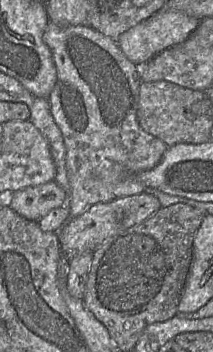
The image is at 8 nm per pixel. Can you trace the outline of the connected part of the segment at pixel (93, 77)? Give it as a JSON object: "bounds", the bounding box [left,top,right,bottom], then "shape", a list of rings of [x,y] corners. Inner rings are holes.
{"bounds":[42,21,167,218],"shape":[[[49,21],[42,38],[51,51],[57,72],[56,83],[47,100],[66,149],[66,169],[70,185],[66,207],[69,210],[69,218],[82,214],[94,204],[147,190],[134,176],[155,167],[162,159],[167,146],[142,130],[139,125],[137,109],[141,80],[138,66],[124,55],[115,40],[88,25],[60,26]]]}

